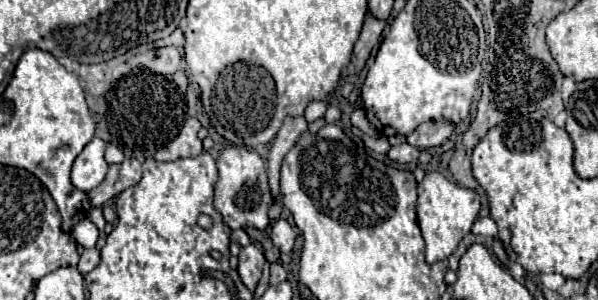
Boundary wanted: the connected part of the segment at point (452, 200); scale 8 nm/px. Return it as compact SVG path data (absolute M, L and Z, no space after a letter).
M439 172L427 174L423 178L423 182L419 184L417 192L419 192L419 198L417 198L415 210L417 210L417 222L421 228L421 236L423 236L425 248L427 248L425 250L427 262L433 264L439 260L447 260L455 252L461 238L465 234L469 234L469 230L479 214L479 196L473 190L467 190L467 188L461 188L461 186L449 182Z

